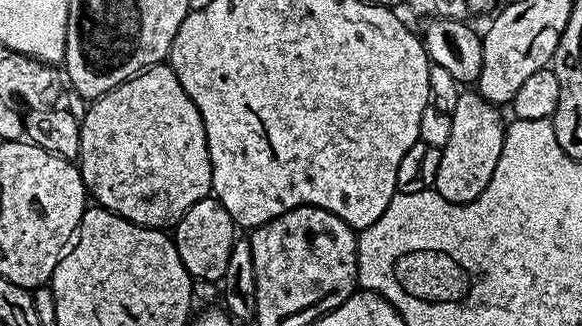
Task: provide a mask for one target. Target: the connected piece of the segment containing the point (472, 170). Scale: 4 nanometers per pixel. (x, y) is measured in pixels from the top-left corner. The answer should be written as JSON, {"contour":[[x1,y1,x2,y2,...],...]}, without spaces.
{"contour":[[476,92,462,94,454,102,454,111,450,114,450,131,446,134,446,146,441,147,440,168,432,187,444,200,449,202,474,202,492,180,496,164,502,160,504,144,503,111,484,100]]}

